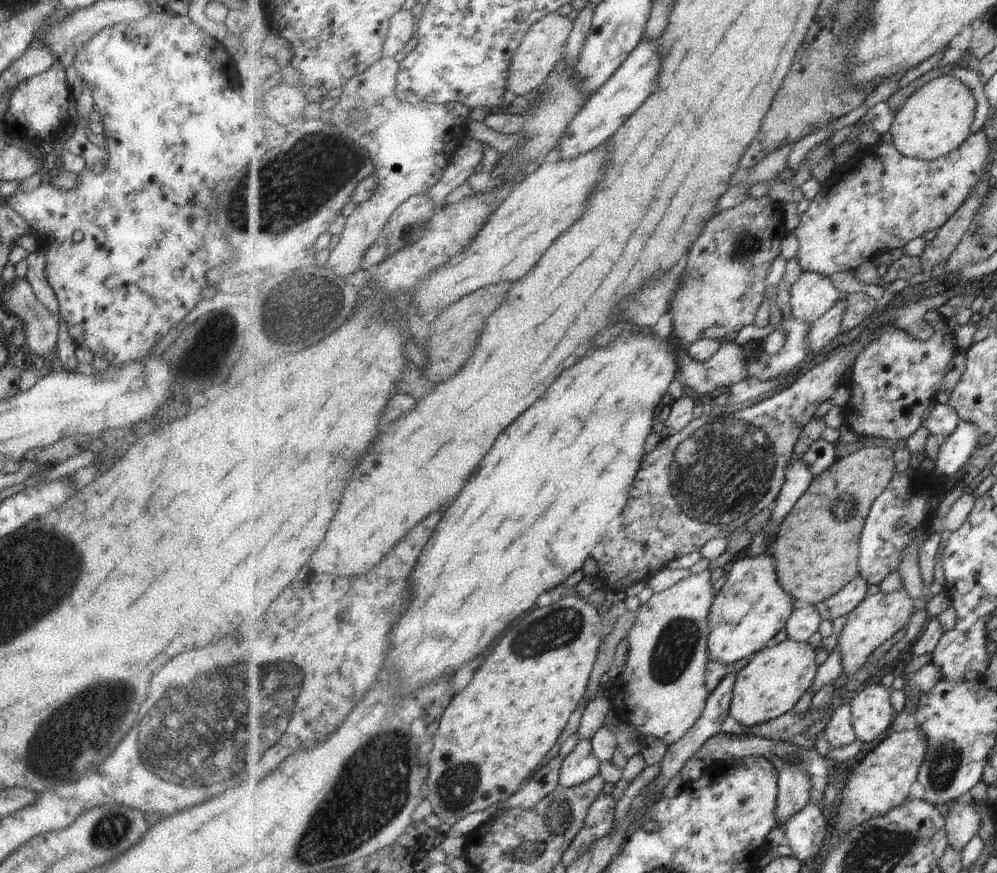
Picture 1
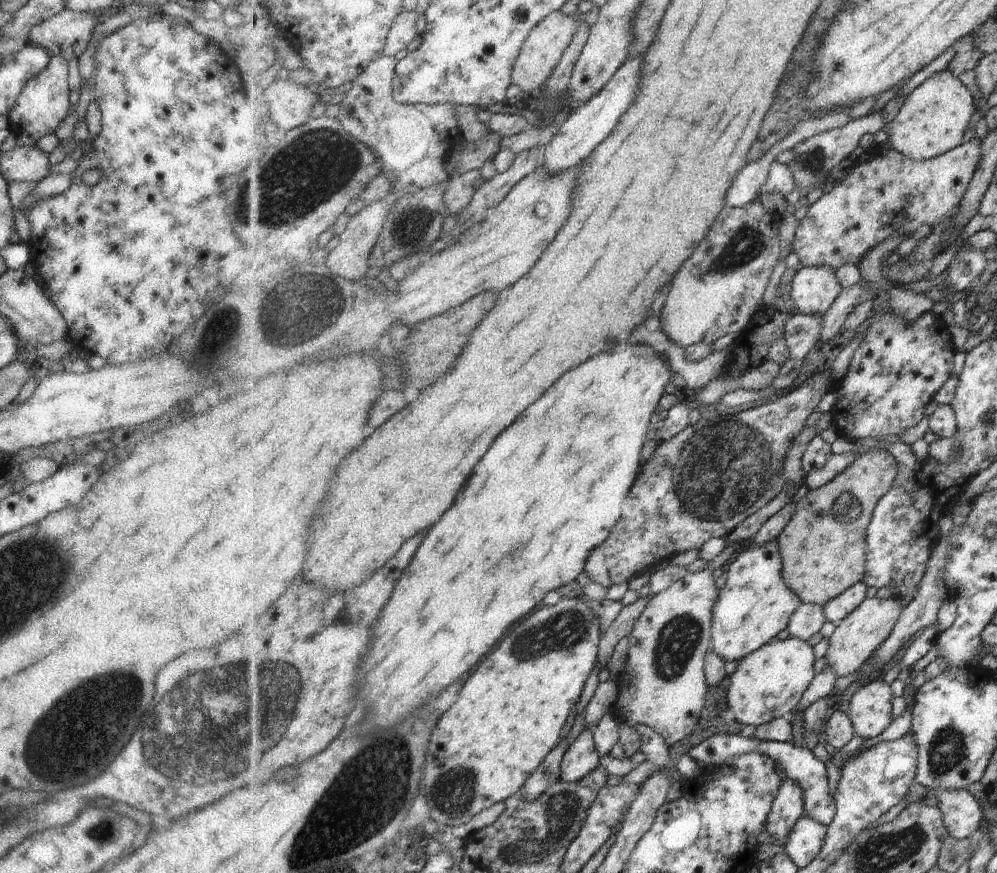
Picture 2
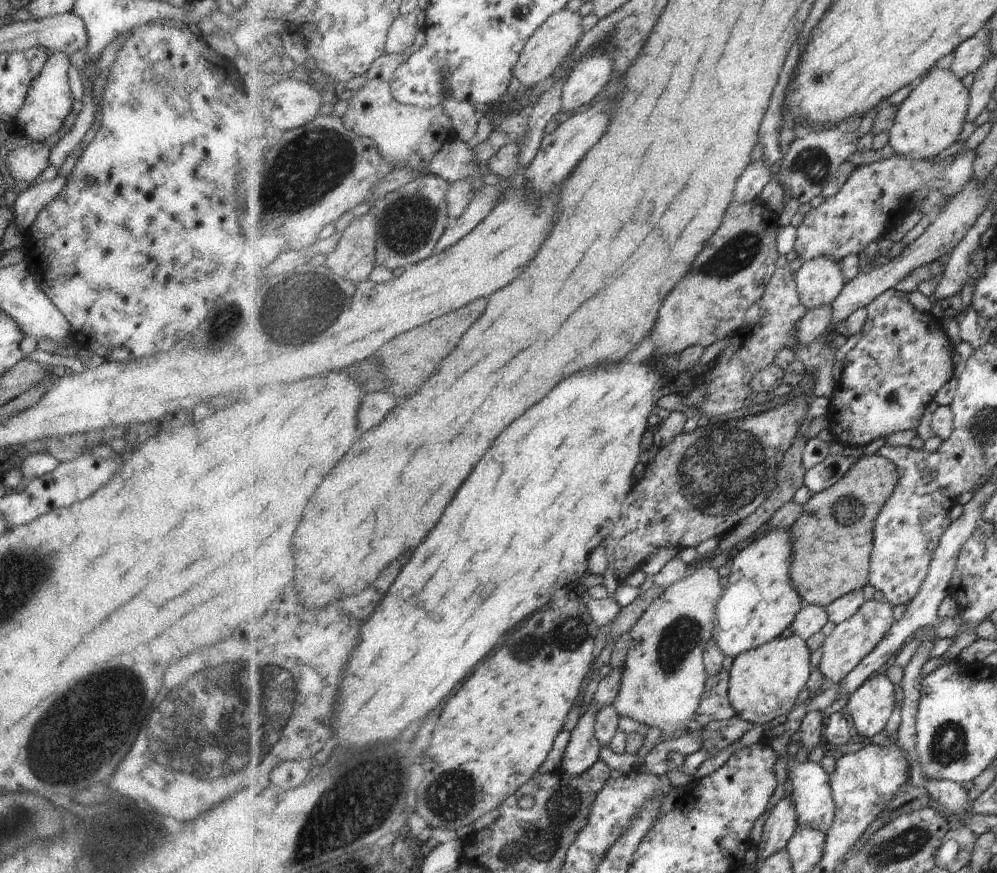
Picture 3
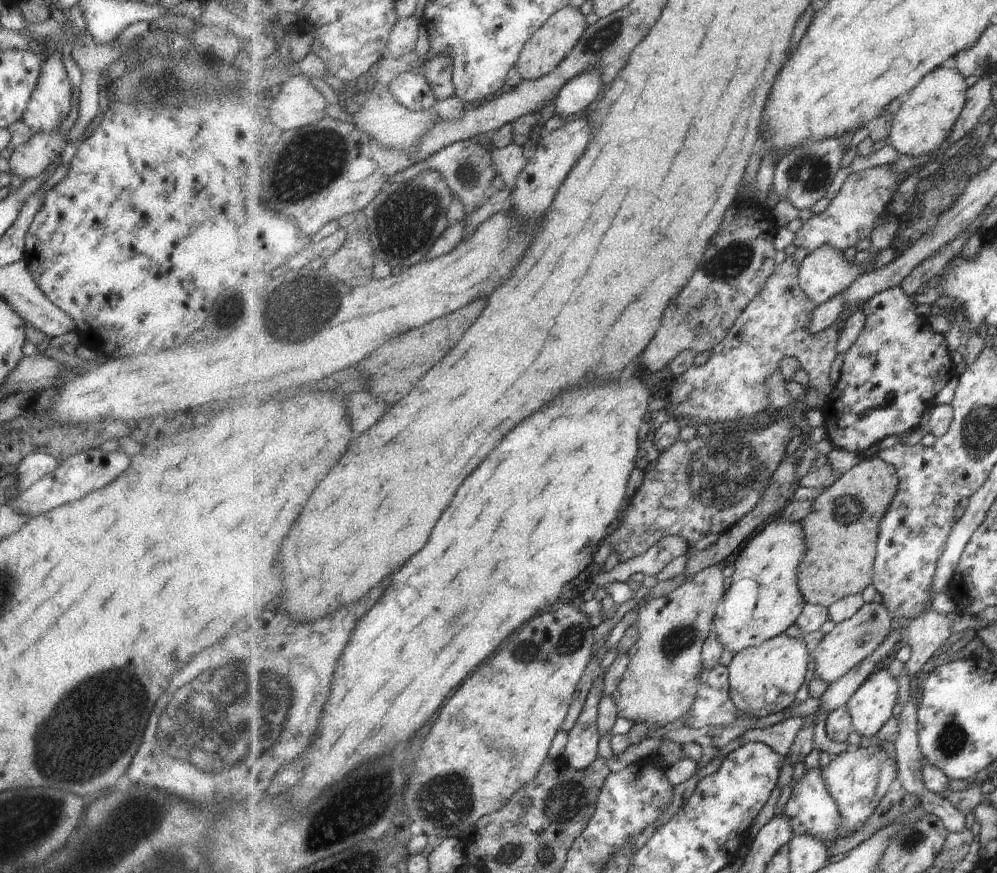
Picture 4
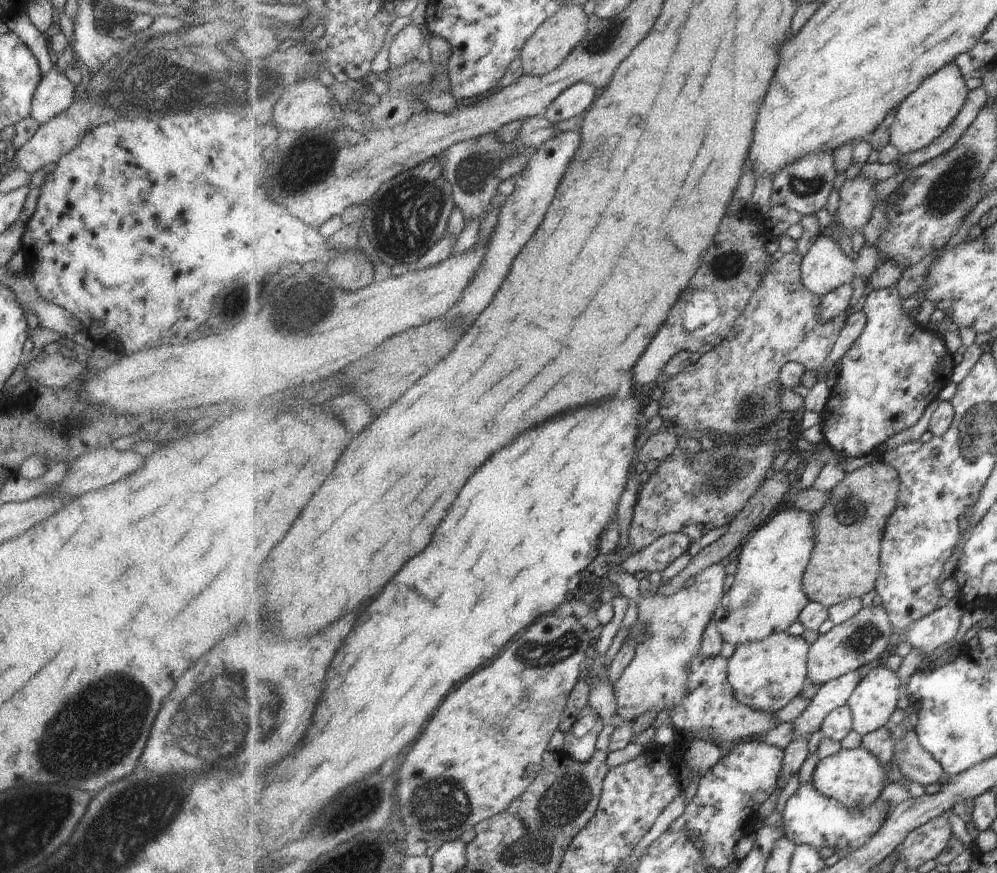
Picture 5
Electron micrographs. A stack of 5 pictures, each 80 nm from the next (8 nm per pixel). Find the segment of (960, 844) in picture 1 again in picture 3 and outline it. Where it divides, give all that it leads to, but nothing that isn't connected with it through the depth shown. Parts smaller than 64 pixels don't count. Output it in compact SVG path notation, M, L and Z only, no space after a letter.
M931 779L927 783L927 791L931 798L942 804L948 813L967 815L973 806L967 791L960 784L949 779Z

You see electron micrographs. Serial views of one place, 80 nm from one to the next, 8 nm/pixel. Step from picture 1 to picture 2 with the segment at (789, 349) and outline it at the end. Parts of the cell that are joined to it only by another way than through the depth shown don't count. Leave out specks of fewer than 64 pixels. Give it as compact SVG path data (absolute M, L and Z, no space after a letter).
M804 315L791 317L786 324L786 341L790 348L790 358L803 360L822 338L823 315Z

